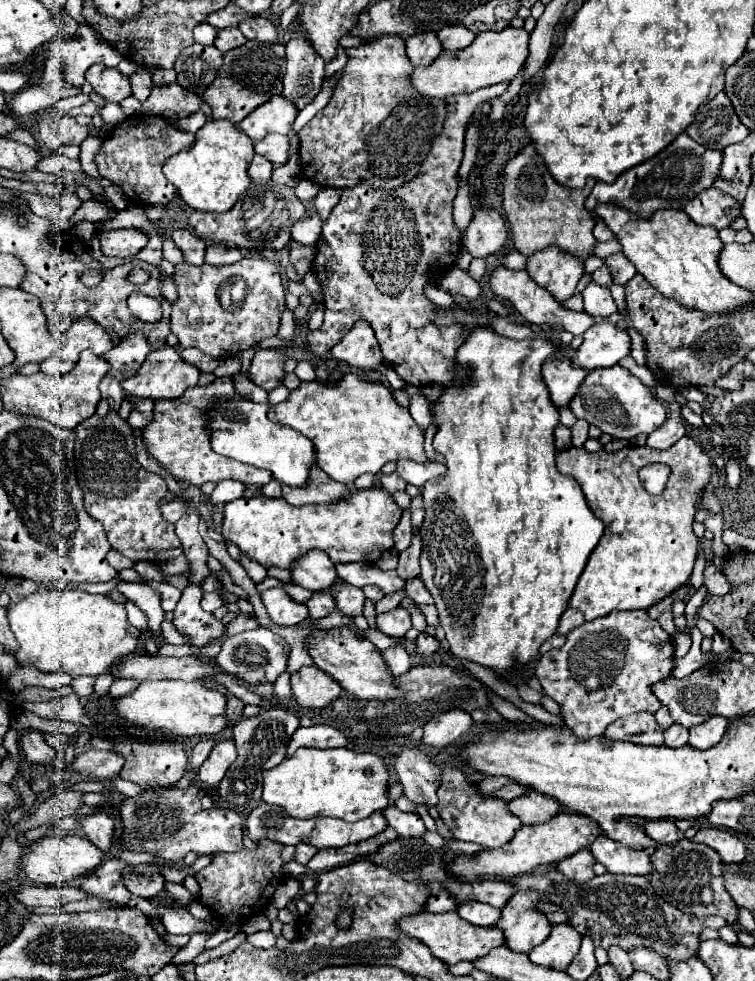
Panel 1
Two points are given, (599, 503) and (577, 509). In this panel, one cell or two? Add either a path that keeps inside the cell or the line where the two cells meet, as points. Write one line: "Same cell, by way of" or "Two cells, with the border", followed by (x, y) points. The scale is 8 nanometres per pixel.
Two cells, with the border (562, 473), (572, 475), (578, 481), (590, 511), (604, 522), (604, 534), (598, 545), (596, 545)

